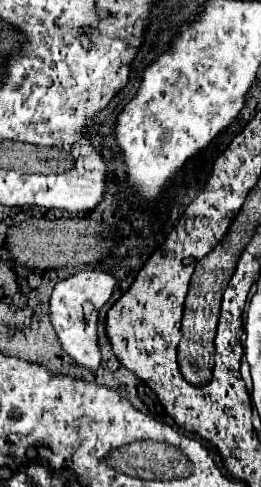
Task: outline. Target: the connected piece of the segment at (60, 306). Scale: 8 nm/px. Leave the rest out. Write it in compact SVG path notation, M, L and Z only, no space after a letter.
M85 270L79 272L63 282L59 282L51 294L51 322L57 330L59 342L63 350L81 366L97 370L101 362L101 350L99 350L99 336L97 336L97 324L99 324L99 310L105 306L105 302L111 298L115 290L115 276L101 270Z

